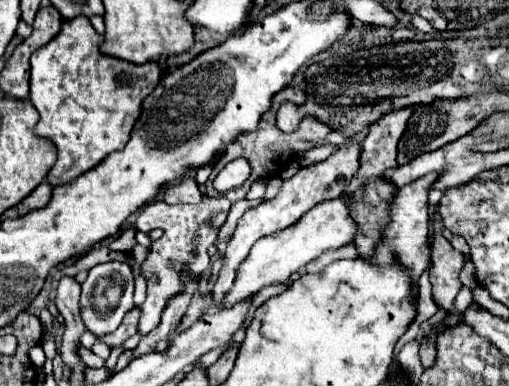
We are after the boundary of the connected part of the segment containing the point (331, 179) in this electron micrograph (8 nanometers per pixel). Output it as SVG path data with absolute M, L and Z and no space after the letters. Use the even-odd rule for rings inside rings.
M357 143L343 145L331 157L327 157L325 161L313 163L309 167L301 167L291 179L285 179L283 185L281 185L281 189L279 189L279 193L271 201L263 201L257 207L245 211L245 215L237 223L237 229L235 229L231 241L225 247L223 267L219 271L219 279L217 279L215 289L213 289L213 305L215 307L221 305L223 297L231 289L233 279L235 279L235 269L249 255L249 249L255 245L255 241L261 239L261 237L273 235L275 231L281 231L281 229L297 223L317 203L323 203L327 199L337 199L345 191L345 187L351 183L353 175L359 169L359 155L361 155L361 147Z

